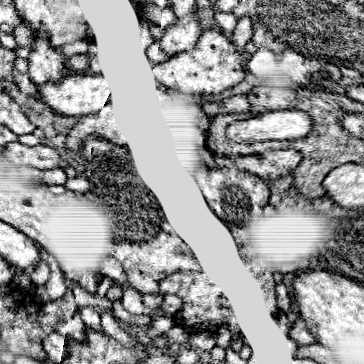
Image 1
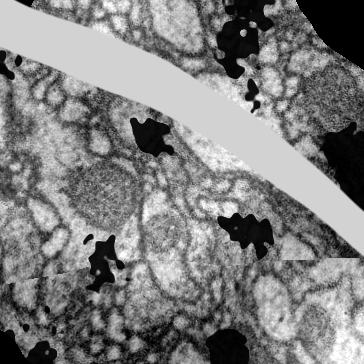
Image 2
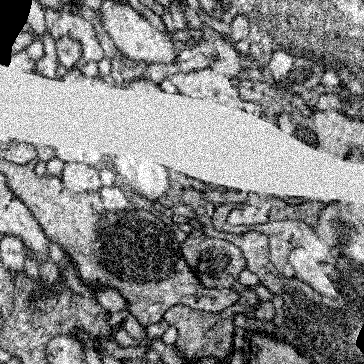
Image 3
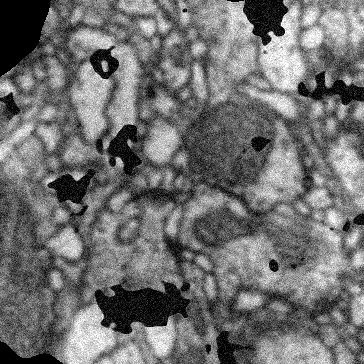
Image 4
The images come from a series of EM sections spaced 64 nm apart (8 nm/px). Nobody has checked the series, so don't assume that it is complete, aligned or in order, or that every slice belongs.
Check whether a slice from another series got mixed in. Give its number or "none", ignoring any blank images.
none

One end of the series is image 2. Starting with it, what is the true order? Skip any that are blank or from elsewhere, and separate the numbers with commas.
2, 3, 1, 4

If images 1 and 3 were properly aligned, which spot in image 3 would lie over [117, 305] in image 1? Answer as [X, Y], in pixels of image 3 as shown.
[120, 339]

